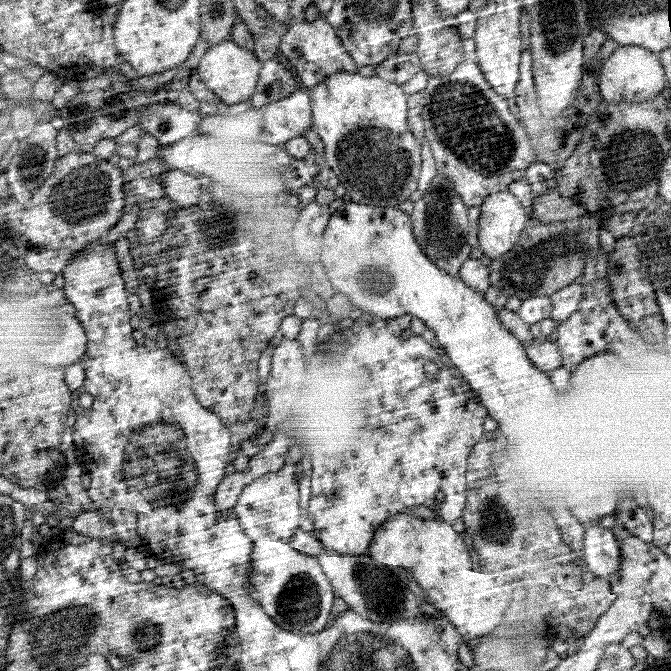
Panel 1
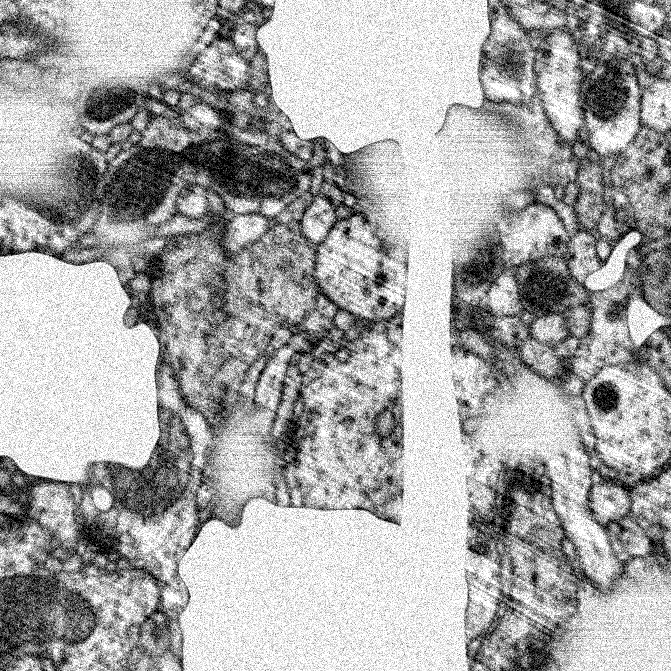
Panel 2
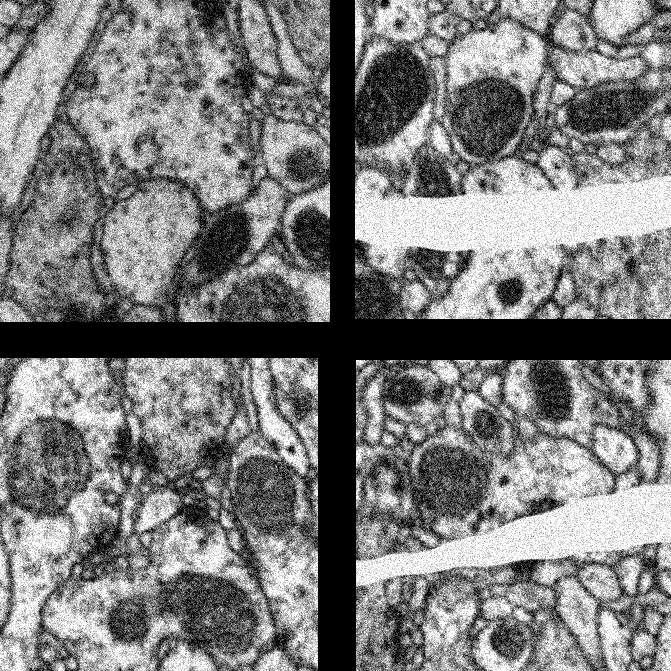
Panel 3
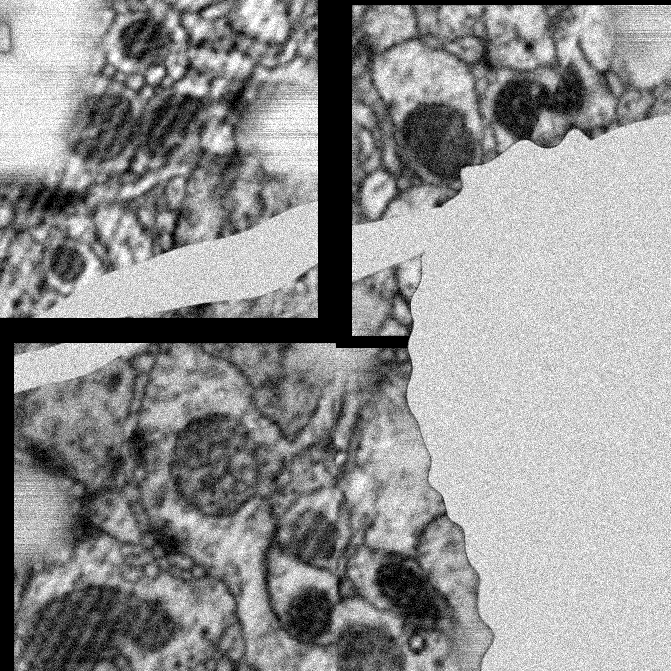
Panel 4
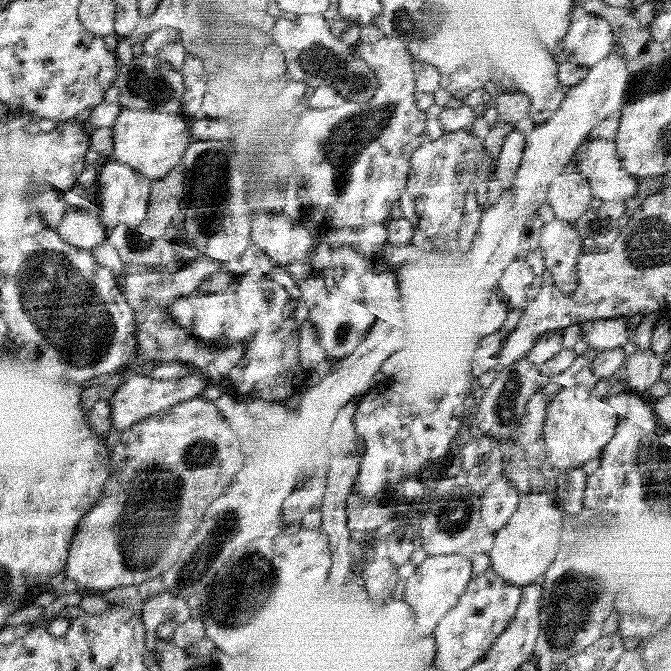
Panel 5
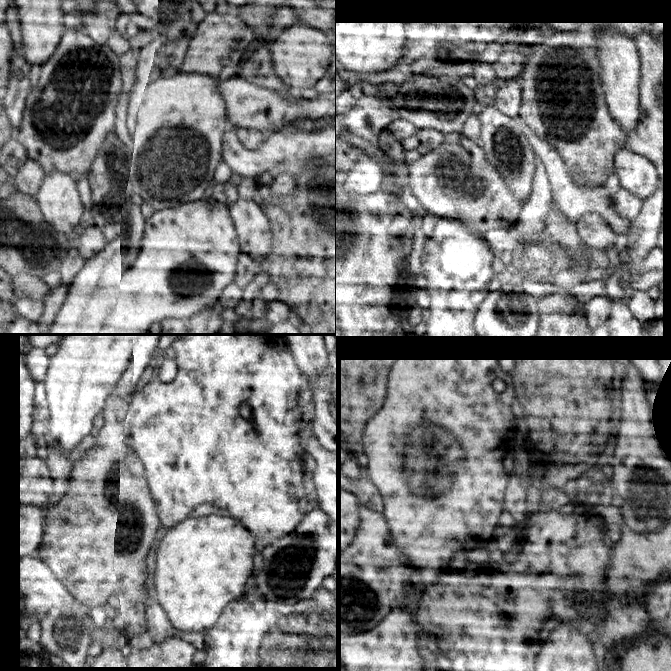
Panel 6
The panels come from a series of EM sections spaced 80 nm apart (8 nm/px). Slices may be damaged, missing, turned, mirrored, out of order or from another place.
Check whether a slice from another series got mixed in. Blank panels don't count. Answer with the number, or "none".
5

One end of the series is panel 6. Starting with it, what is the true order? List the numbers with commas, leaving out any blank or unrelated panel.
6, 1, 3, 4, 2

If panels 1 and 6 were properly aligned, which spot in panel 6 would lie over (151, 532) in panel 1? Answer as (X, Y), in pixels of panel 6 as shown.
(488, 515)

